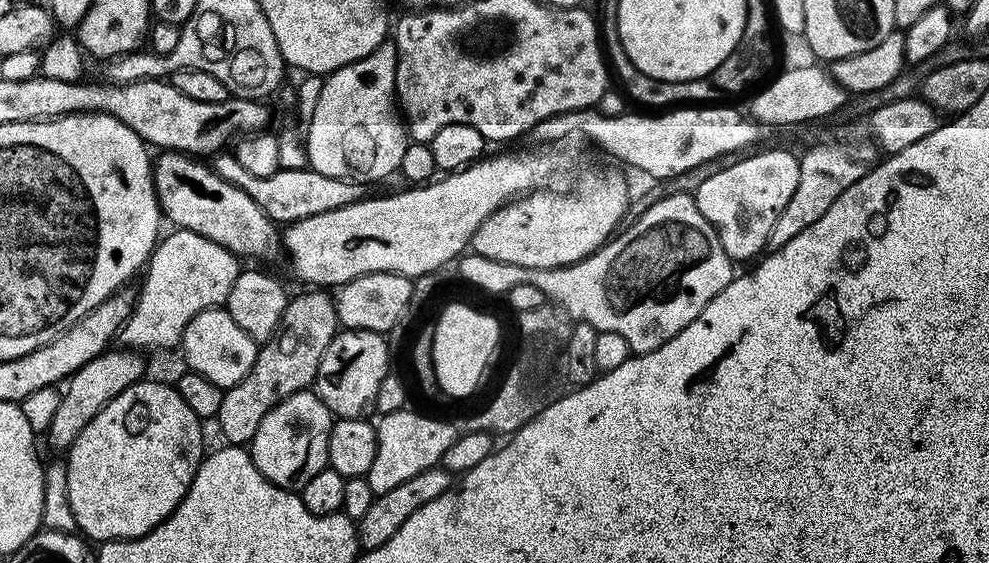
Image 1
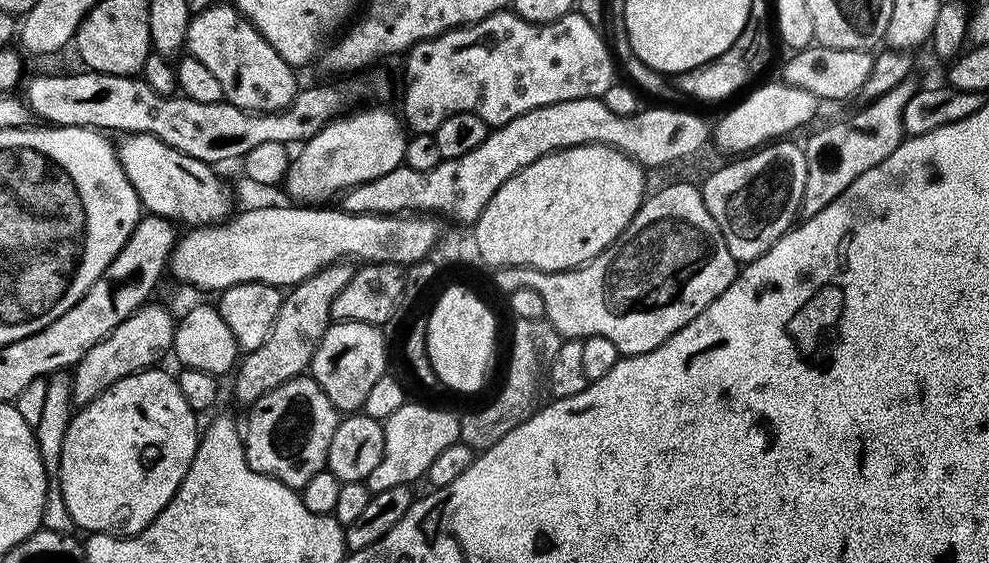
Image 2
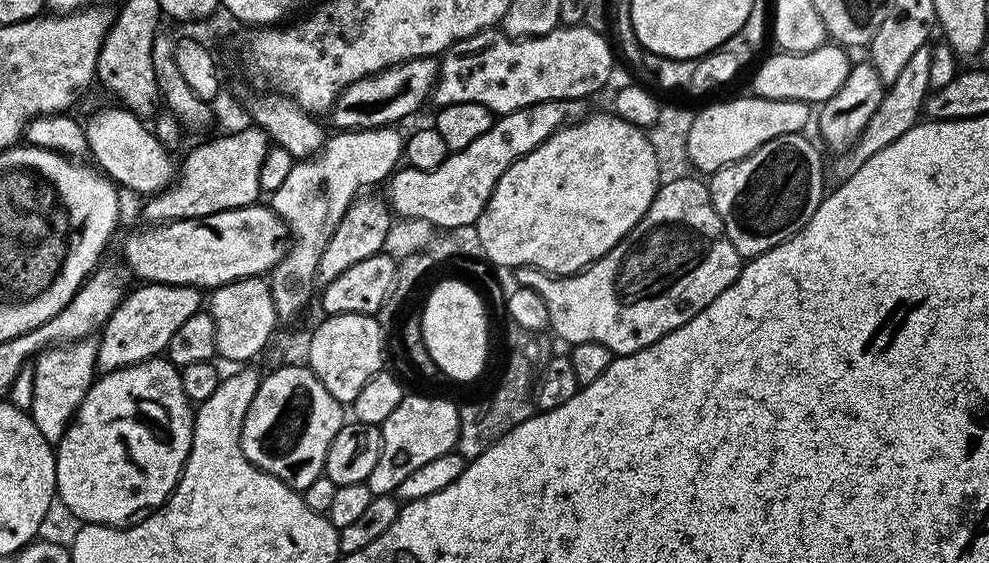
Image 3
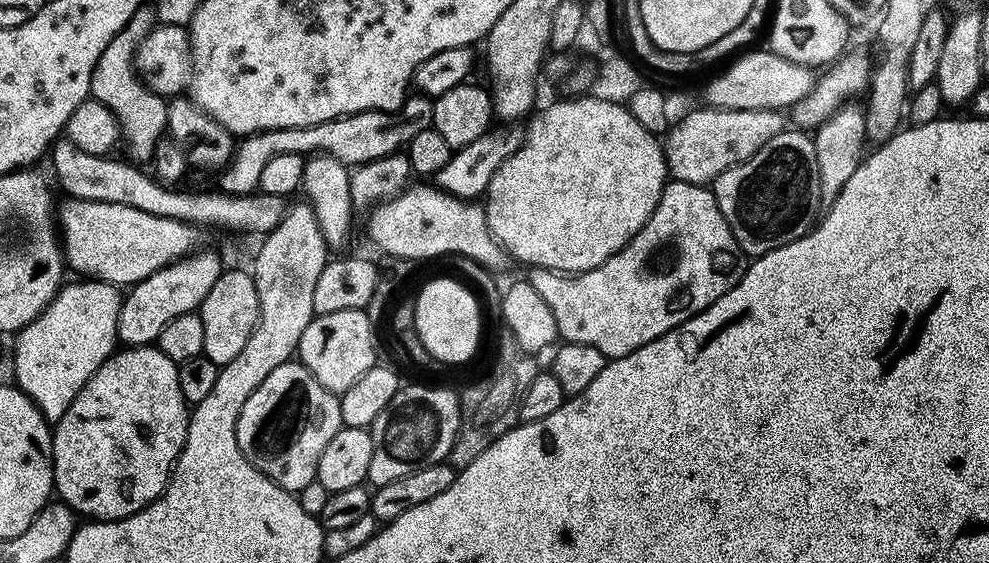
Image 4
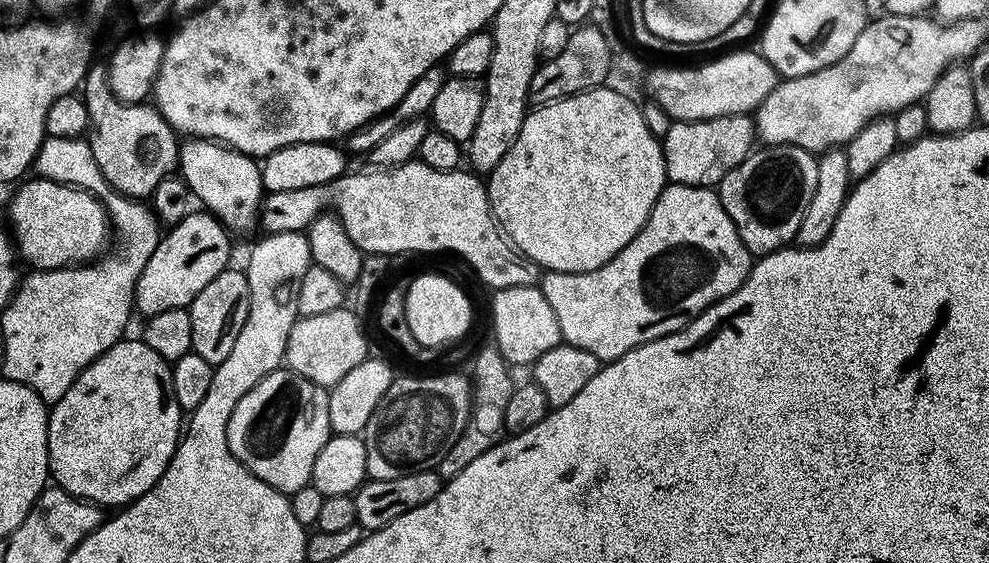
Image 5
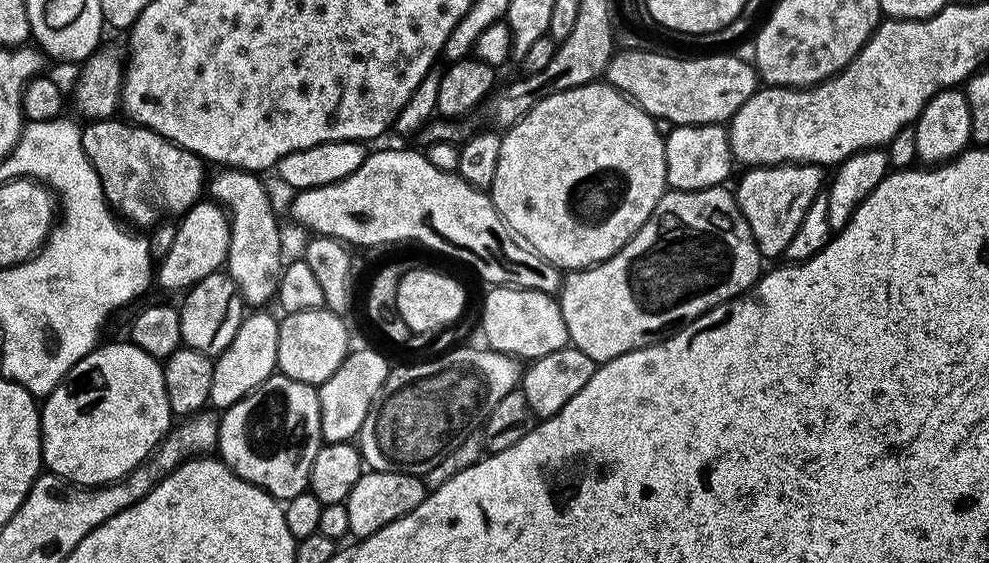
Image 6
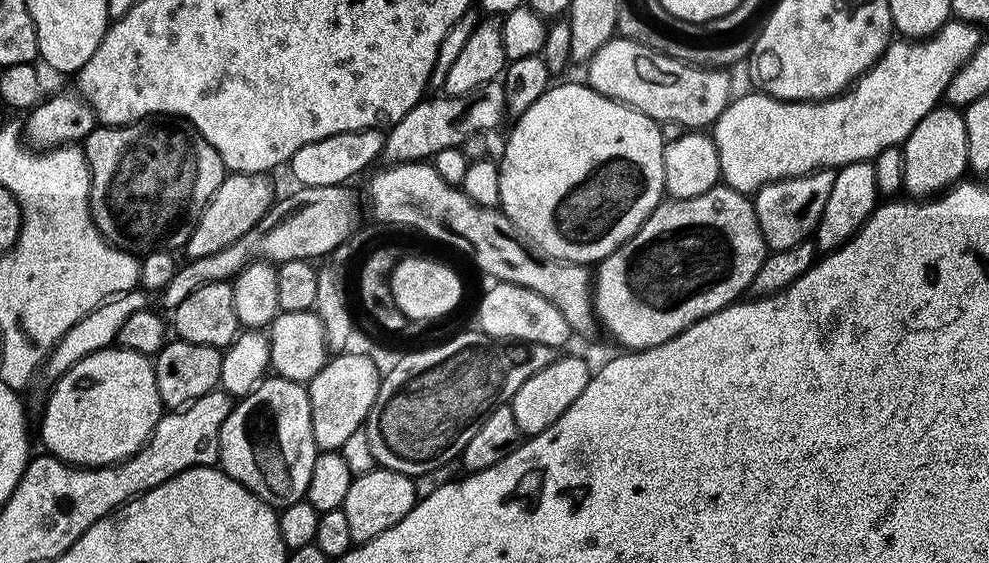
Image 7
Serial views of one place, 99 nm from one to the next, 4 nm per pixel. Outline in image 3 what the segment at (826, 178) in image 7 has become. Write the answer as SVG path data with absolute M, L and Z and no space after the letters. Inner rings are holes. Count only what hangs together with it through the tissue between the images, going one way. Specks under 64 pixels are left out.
M796 133L782 134L780 137L774 138L772 141L766 142L761 148L754 150L749 156L743 157L741 160L728 164L724 168L711 173L710 179L707 181L708 193L712 195L712 205L714 210L718 210L718 218L722 218L722 226L726 230L726 234L730 238L730 242L734 242L734 250L738 250L741 257L751 258L753 256L761 256L763 252L769 252L774 246L778 246L782 242L791 240L802 230L802 226L806 226L806 222L810 222L810 218L814 218L814 210L818 210L818 206L823 202L826 195L826 187L824 188L824 176L826 180L826 164L820 161L820 152L806 138L807 135Z

